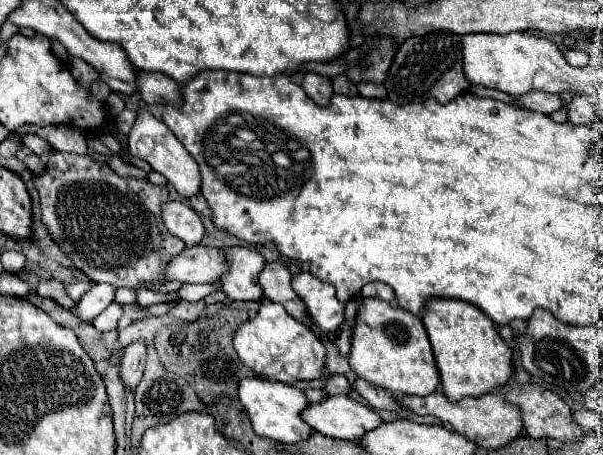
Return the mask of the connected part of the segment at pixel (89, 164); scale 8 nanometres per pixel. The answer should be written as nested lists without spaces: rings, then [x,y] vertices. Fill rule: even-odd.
[[[55,152],[49,160],[47,172],[35,176],[35,186],[41,198],[45,226],[53,234],[55,242],[63,248],[63,252],[93,282],[107,282],[113,286],[129,288],[139,288],[139,284],[163,284],[163,266],[167,266],[169,260],[181,254],[181,250],[185,248],[185,242],[181,238],[167,232],[161,218],[161,206],[169,200],[165,186],[155,186],[145,180],[121,178],[107,164],[99,164],[89,156],[69,152]],[[139,212],[141,216],[147,216],[145,222],[141,222]]]

